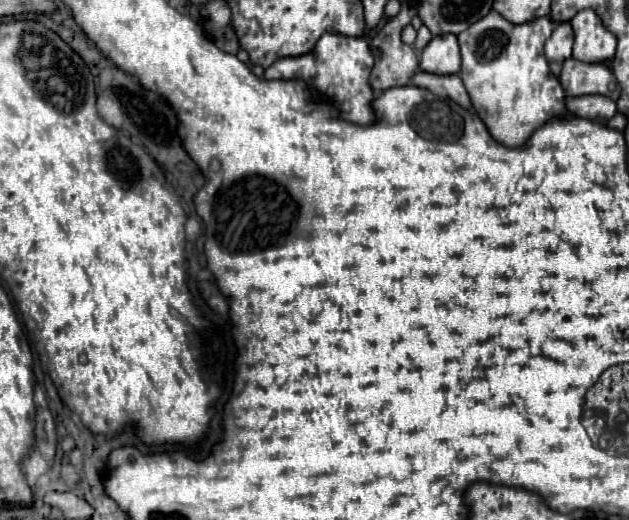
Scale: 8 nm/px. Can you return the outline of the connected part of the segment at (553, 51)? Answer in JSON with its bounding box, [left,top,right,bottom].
[545,22,573,62]

